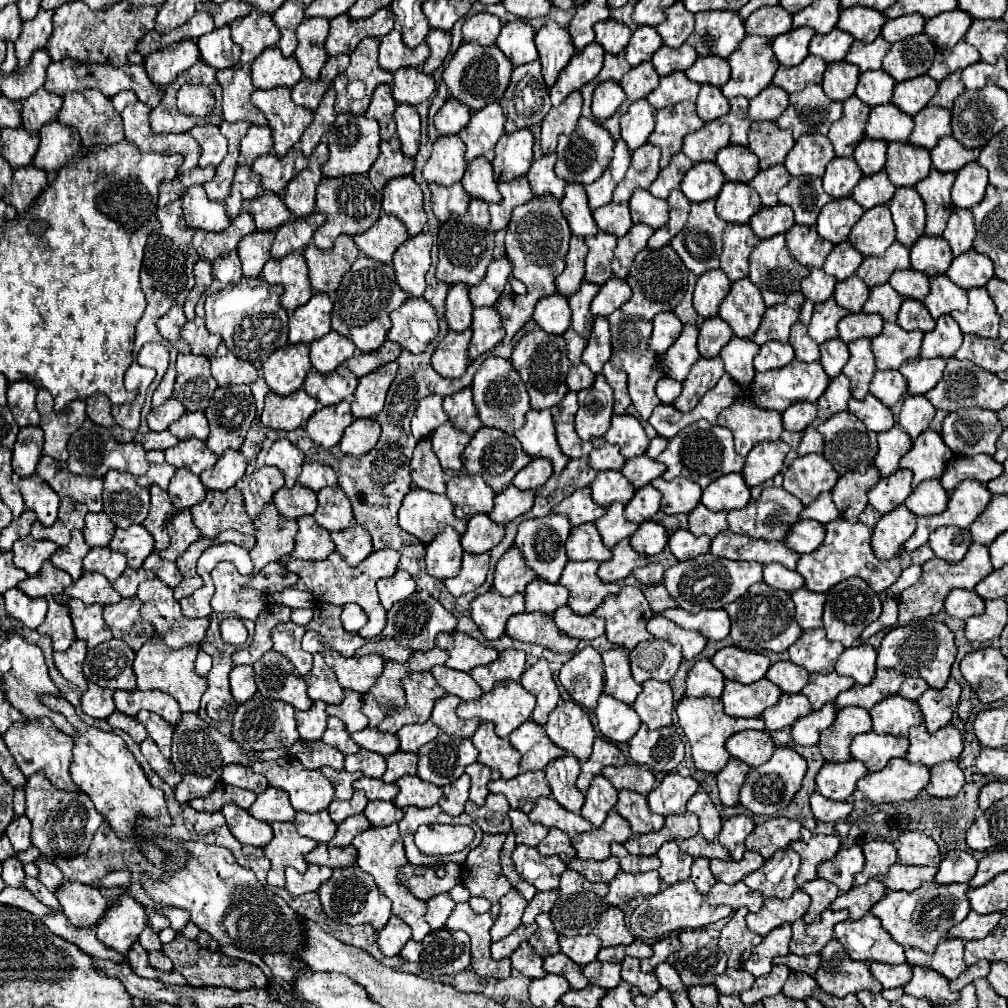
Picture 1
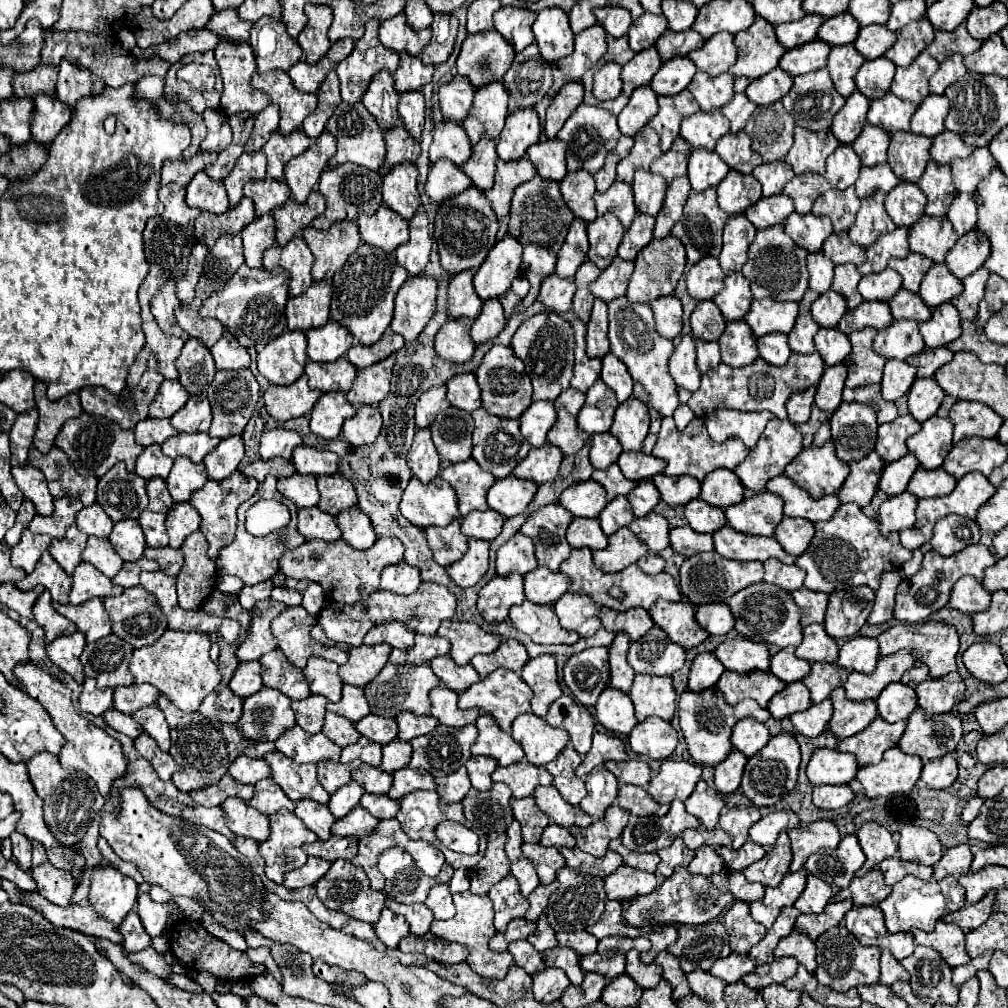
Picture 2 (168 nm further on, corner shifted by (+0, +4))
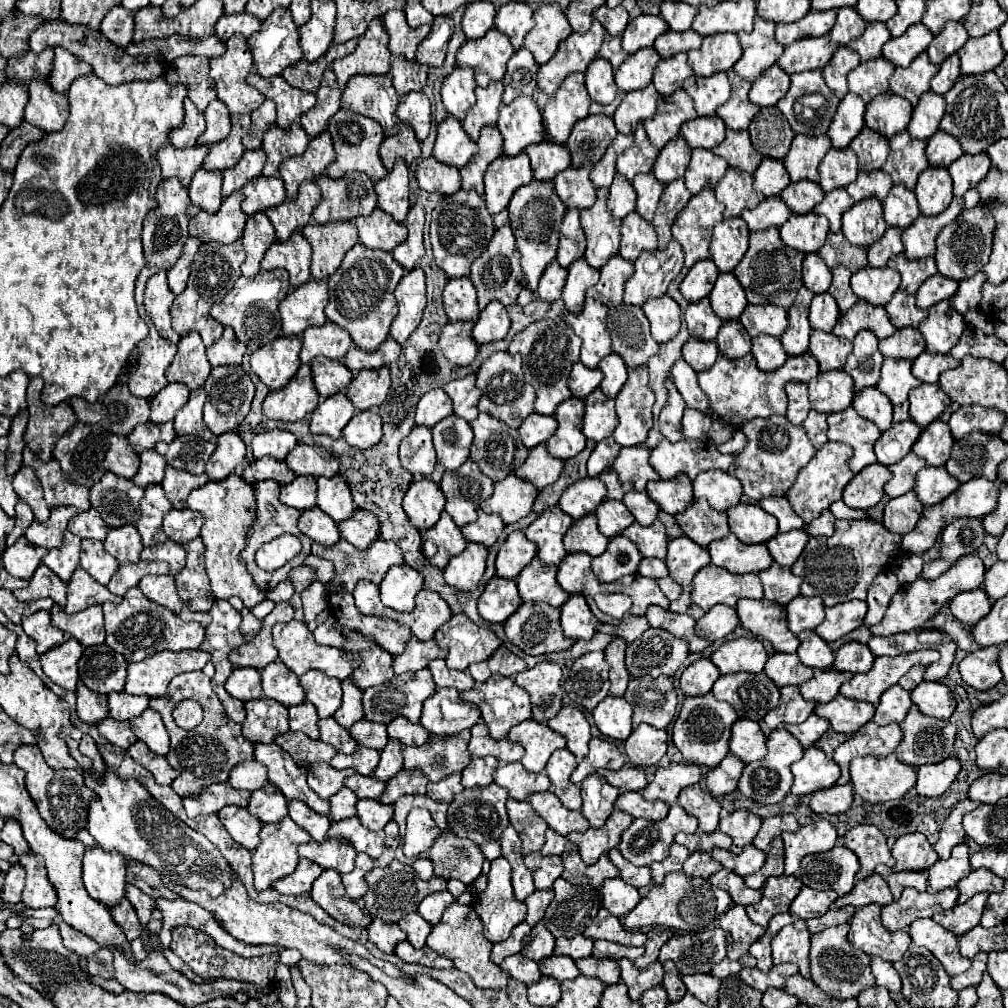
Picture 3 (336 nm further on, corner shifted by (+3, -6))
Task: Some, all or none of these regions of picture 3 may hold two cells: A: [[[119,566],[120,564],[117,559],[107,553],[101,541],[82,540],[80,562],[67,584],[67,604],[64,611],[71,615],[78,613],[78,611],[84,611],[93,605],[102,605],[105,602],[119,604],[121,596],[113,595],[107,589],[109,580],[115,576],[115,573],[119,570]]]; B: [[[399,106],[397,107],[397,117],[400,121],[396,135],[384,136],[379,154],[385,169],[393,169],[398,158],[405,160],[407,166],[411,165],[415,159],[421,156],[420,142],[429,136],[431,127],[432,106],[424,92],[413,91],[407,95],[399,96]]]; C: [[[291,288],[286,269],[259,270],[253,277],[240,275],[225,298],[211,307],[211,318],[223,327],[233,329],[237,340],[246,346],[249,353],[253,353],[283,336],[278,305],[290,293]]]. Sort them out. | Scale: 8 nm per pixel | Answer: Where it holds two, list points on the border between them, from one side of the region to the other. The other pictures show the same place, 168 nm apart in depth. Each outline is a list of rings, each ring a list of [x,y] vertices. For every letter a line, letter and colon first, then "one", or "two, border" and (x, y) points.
A: two, border (78, 566), (80, 565), (101, 584), (106, 586)
B: two, border (400, 122), (404, 121), (412, 129), (413, 136), (419, 142)
C: one

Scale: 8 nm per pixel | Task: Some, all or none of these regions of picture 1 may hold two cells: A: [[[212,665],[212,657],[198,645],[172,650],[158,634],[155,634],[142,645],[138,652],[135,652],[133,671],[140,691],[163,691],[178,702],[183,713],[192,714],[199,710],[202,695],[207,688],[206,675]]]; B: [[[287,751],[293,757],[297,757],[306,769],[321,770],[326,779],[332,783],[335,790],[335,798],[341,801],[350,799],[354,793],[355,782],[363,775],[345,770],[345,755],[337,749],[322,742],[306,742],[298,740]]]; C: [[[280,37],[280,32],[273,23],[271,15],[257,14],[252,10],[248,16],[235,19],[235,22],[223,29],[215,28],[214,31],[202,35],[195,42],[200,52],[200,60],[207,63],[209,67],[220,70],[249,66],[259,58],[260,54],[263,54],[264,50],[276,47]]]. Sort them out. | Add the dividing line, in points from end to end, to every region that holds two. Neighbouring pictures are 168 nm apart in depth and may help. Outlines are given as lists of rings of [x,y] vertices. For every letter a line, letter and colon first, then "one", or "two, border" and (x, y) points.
A: two, border (199, 647), (193, 670), (205, 678)
B: two, border (321, 770), (325, 766), (330, 766), (336, 770), (344, 770)
C: two, border (229, 26), (231, 40), (240, 50), (240, 56), (232, 65), (233, 67)

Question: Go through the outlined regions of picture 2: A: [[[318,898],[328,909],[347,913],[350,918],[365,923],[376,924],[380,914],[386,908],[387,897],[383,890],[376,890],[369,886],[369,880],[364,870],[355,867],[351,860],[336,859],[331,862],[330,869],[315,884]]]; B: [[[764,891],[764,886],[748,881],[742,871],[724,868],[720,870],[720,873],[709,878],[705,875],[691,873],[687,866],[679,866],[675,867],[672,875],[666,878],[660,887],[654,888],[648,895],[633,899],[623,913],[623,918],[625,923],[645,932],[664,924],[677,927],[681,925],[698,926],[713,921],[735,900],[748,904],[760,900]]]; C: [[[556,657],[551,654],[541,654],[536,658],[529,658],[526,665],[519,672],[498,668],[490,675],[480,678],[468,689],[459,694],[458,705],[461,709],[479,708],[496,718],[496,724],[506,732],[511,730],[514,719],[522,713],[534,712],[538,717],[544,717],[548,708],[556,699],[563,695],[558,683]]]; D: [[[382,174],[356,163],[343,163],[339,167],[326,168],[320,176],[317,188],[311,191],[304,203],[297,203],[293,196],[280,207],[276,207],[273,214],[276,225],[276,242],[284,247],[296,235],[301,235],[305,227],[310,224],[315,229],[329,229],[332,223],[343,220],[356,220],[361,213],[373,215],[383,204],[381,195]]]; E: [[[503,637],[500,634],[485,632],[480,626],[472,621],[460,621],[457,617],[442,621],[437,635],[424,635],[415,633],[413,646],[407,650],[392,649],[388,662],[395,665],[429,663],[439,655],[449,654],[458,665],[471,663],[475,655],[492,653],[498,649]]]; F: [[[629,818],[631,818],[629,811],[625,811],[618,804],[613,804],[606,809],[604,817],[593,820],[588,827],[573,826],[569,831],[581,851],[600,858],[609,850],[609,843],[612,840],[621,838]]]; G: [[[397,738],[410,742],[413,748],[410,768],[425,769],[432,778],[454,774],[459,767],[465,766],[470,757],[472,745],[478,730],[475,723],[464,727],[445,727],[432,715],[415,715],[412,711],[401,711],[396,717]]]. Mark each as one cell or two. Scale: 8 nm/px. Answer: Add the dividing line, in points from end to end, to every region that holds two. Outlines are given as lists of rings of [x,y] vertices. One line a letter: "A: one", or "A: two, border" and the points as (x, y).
A: one
B: two, border (710, 878), (709, 880), (715, 886), (721, 891), (729, 892), (735, 899)
C: two, border (519, 672), (519, 676), (532, 691), (530, 700), (531, 711)
D: two, border (315, 189), (324, 198), (324, 209), (311, 223)
E: two, border (437, 635), (444, 637), (450, 644), (449, 653)
F: one
G: two, border (439, 724), (425, 734), (420, 734), (408, 741)

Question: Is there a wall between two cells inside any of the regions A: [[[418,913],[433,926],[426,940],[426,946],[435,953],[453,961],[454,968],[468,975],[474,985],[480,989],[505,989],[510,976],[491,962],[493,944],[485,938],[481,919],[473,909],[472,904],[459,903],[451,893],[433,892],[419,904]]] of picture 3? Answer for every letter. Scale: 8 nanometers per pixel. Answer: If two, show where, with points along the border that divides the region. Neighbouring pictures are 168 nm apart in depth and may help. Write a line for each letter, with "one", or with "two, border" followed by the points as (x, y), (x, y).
A: two, border (456, 900), (442, 913), (440, 920), (435, 926)

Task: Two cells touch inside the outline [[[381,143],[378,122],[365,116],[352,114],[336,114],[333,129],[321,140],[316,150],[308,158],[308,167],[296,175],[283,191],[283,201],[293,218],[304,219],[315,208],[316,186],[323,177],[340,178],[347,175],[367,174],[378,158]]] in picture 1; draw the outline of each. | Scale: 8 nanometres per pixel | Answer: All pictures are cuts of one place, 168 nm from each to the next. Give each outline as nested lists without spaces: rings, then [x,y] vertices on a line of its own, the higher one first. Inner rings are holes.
[[[336,114],[333,129],[324,139],[327,140],[329,159],[322,165],[323,177],[340,178],[347,175],[367,174],[380,153],[381,135],[378,122],[365,116]]]
[[[323,139],[308,158],[308,167],[296,175],[283,191],[283,201],[293,218],[304,219],[315,208],[316,186],[323,179],[322,165],[329,159],[327,140]]]

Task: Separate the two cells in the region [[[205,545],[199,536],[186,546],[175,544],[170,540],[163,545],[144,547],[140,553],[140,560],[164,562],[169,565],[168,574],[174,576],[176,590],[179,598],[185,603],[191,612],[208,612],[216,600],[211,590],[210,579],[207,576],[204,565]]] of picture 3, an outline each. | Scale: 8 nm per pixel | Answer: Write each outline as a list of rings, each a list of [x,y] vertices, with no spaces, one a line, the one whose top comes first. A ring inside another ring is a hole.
[[[199,536],[185,546],[186,564],[174,575],[179,598],[191,612],[208,612],[216,600],[204,565],[205,545]]]
[[[167,540],[163,545],[144,547],[140,553],[140,560],[164,562],[169,565],[168,574],[174,576],[186,564],[185,546]]]

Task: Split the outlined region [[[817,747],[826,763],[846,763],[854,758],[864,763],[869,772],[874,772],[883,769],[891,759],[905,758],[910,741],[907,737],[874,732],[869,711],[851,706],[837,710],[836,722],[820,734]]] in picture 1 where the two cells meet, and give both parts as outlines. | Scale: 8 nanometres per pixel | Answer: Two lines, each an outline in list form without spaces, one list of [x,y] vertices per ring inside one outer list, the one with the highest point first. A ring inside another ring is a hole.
[[[853,706],[837,710],[834,725],[820,734],[818,750],[826,763],[846,763],[855,735],[869,731],[873,731],[873,721],[868,710]]]
[[[874,731],[855,735],[850,744],[851,758],[860,760],[869,772],[880,771],[894,758],[905,758],[910,748],[907,737]]]

